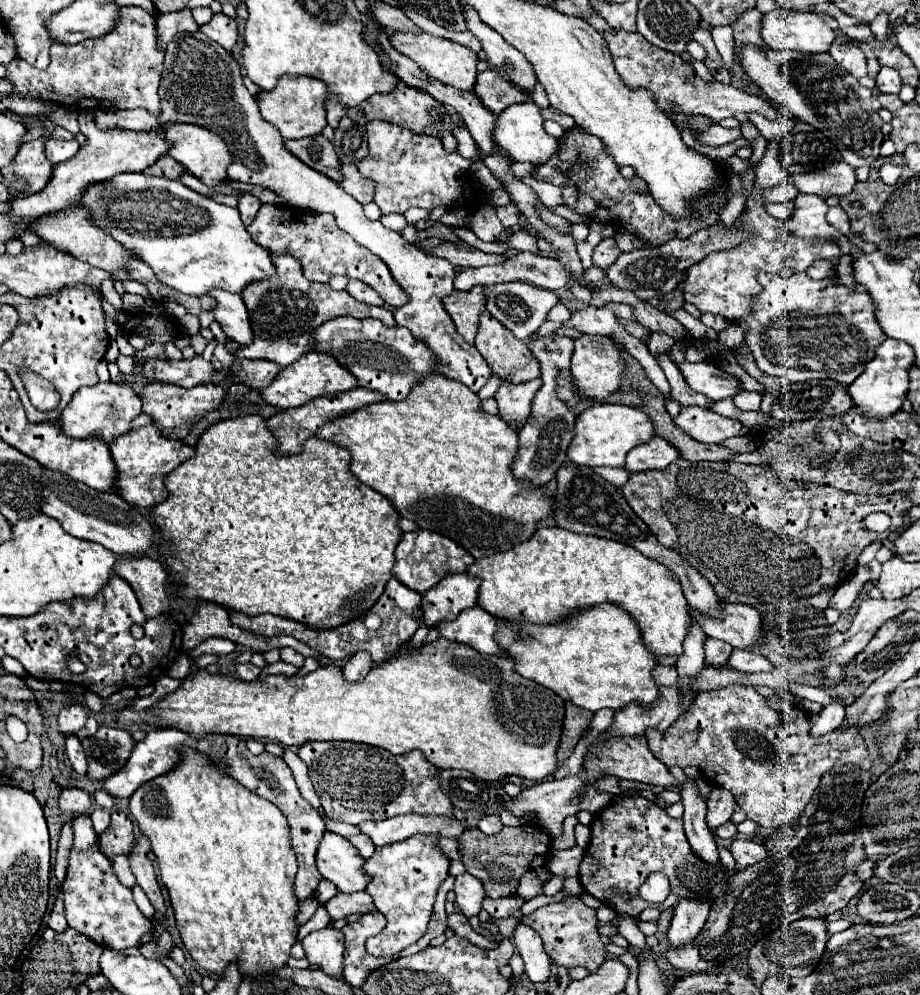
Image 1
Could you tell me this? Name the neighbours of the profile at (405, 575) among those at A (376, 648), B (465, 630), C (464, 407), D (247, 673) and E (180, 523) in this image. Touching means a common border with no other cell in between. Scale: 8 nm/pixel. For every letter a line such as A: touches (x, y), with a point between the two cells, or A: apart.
A: touches (406, 586)
B: apart
C: touches (450, 538)
D: apart
E: touches (394, 555)

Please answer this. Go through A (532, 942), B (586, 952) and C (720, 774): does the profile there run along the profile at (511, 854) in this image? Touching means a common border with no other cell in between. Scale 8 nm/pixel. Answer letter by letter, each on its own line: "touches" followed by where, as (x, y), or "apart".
A: apart
B: apart
C: apart

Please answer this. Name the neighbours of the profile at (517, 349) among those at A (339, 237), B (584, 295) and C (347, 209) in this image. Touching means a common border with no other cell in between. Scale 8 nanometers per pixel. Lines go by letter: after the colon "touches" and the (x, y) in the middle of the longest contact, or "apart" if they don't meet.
A: apart
B: apart
C: touches (483, 358)

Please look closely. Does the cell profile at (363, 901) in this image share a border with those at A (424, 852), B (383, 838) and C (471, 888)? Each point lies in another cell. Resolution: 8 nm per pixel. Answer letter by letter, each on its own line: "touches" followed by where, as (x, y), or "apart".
A: touches (372, 899)
B: apart
C: apart

